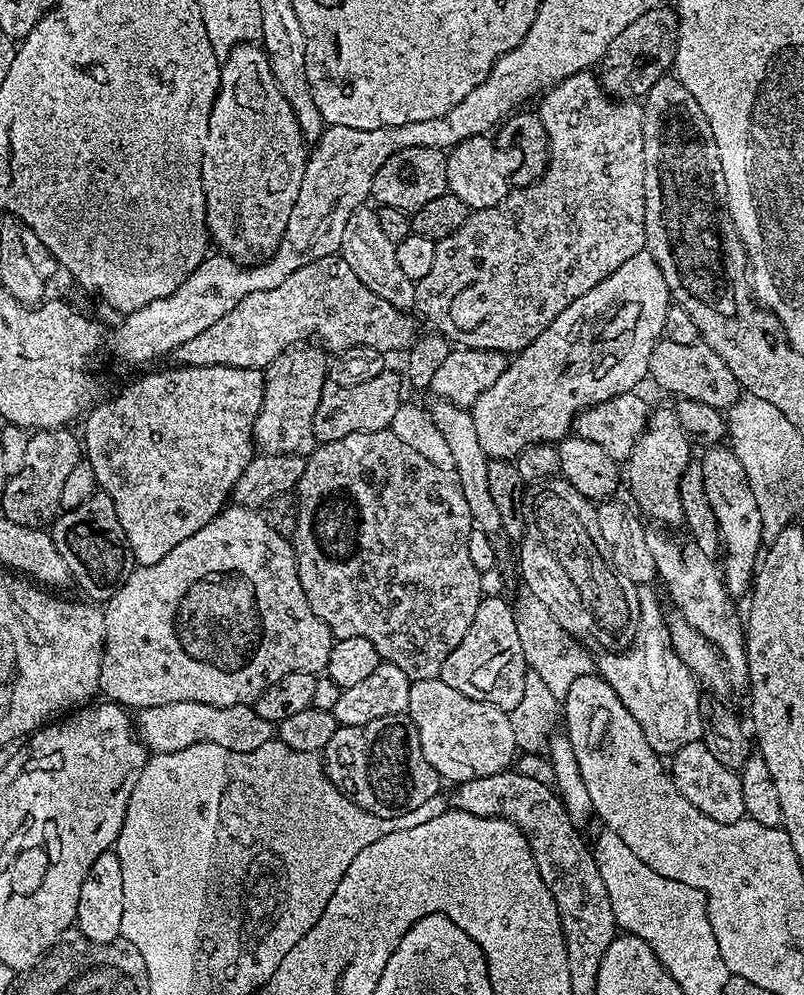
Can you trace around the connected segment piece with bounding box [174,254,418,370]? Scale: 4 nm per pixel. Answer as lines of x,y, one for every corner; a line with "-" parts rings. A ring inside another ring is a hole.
339,254
318,258
314,262
306,262
306,266
294,270
286,282
279,283
272,290
254,290
254,294
246,294
230,314
218,318
214,326
202,330
190,342
182,342
174,354
177,365
189,364
190,366
238,366
239,368
268,368
278,354
282,354
290,346
299,345
301,342
311,341
311,336
317,336
319,343
329,353
344,352
348,348
358,346
370,346
374,350
391,354
391,352
403,353
412,347
413,340
417,339
415,315
398,310
390,306
390,302
378,298
374,290
358,279
358,274
350,270
350,266

